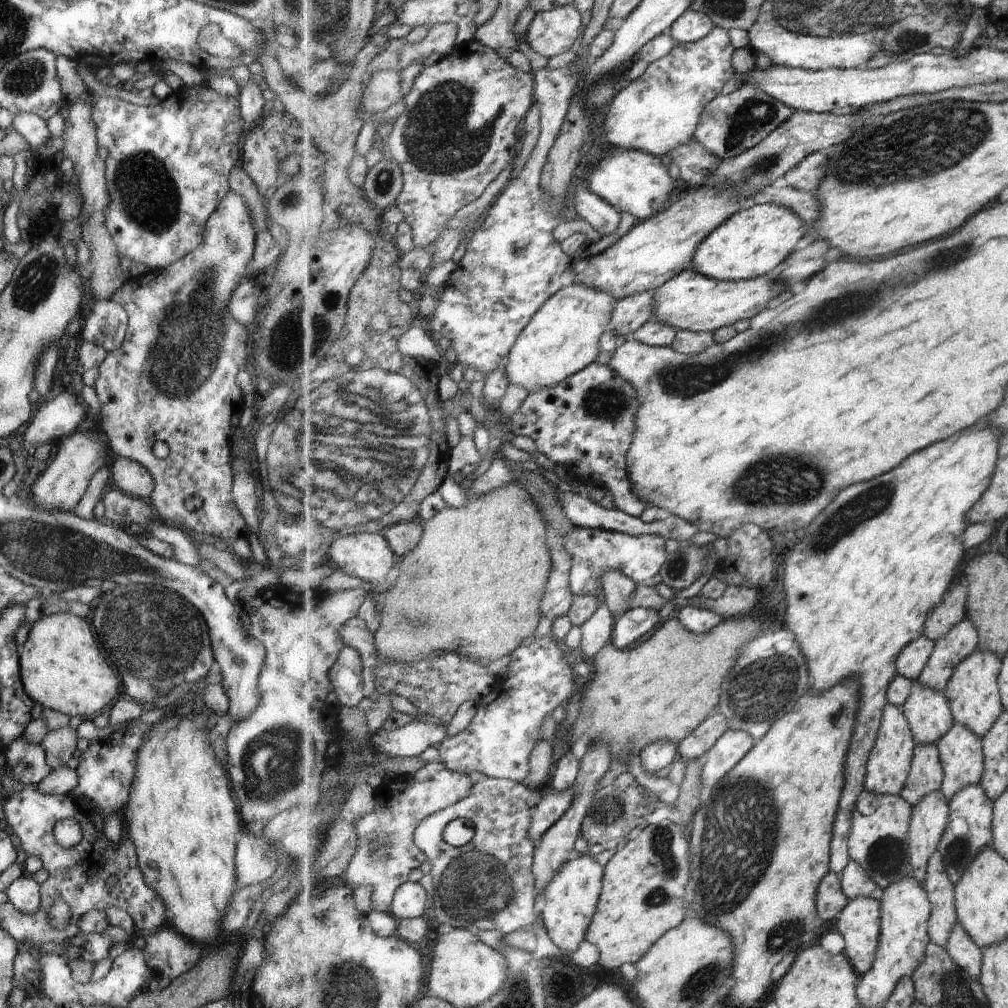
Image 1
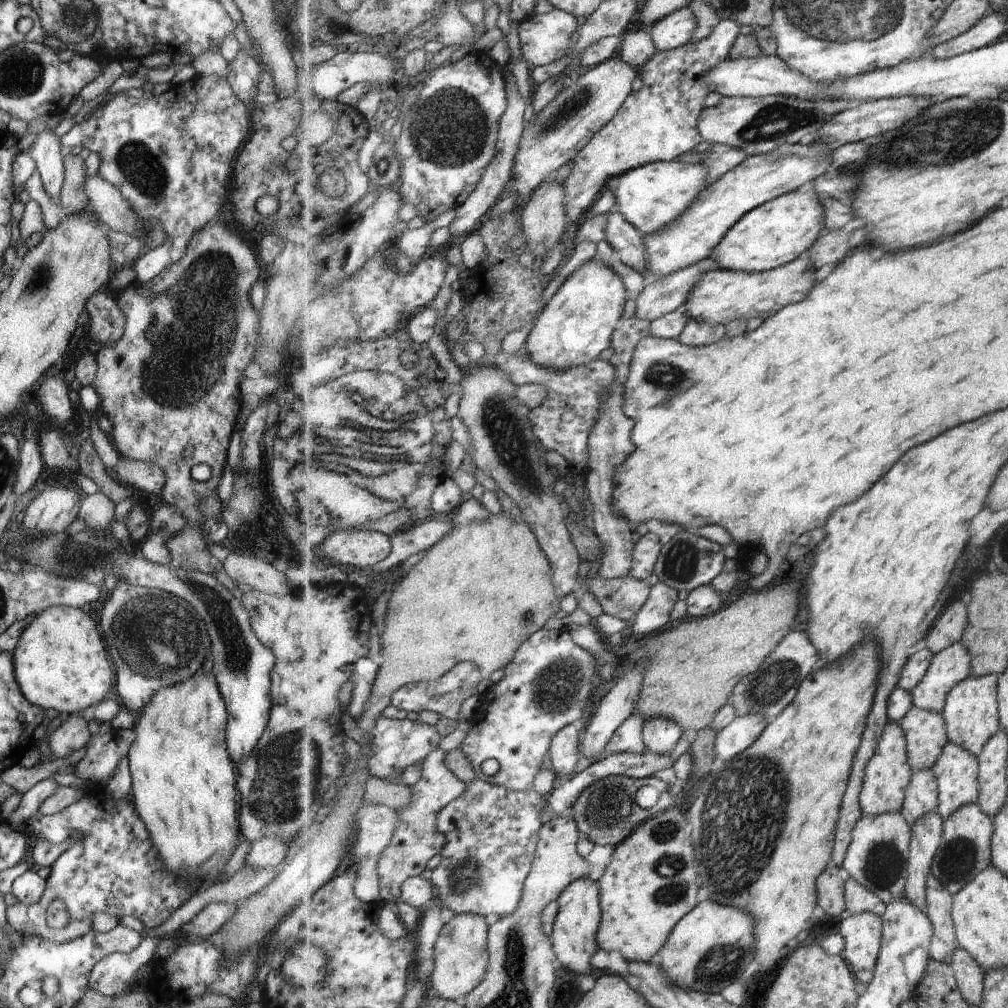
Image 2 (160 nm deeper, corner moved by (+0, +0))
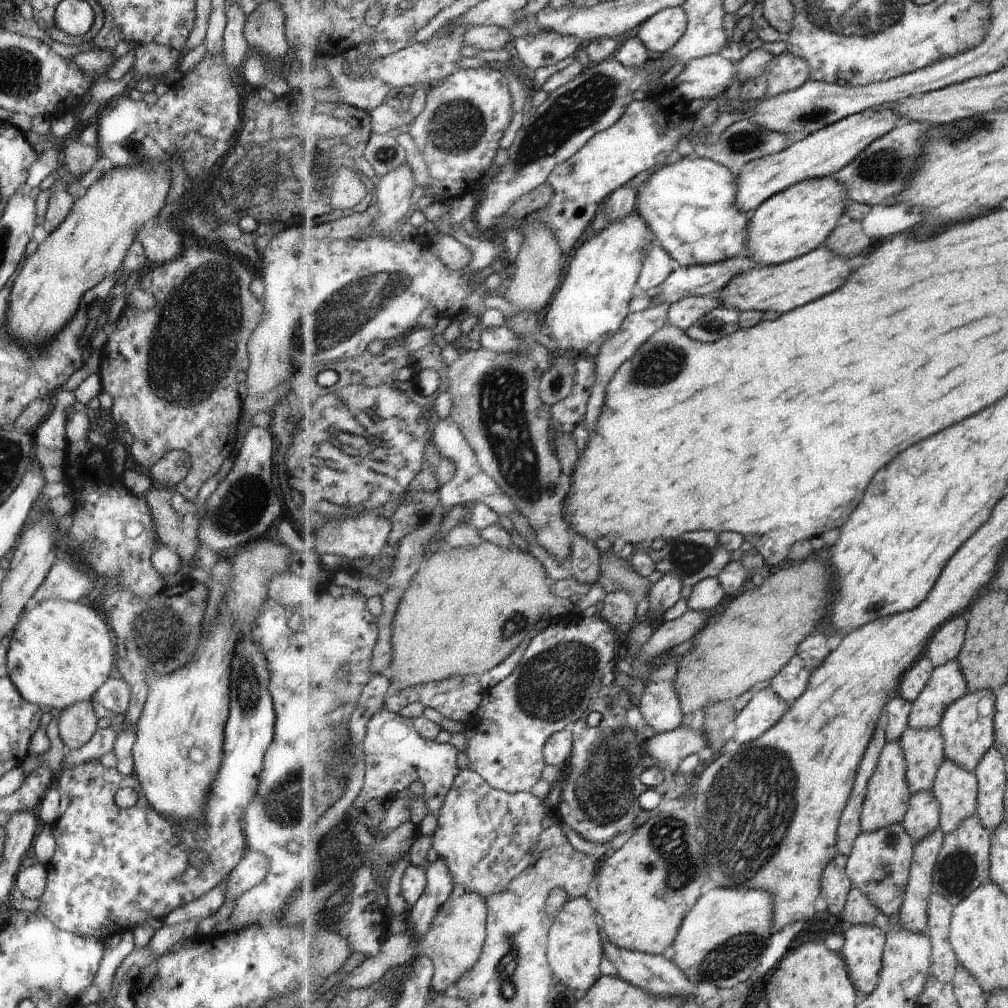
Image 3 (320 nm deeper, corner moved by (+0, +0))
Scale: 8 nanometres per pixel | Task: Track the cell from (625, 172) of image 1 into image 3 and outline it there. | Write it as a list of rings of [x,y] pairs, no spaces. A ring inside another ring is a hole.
[[[685,157],[658,169],[639,186],[637,212],[649,223],[656,242],[683,267],[746,256],[751,216],[738,205],[737,180],[734,172],[721,163]]]

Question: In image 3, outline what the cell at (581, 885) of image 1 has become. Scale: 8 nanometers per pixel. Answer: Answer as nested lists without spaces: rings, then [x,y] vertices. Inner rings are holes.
[[[579,897],[564,905],[548,934],[548,961],[562,984],[587,992],[600,980],[601,962],[605,955],[604,944],[601,943],[603,935],[599,914],[589,900]]]

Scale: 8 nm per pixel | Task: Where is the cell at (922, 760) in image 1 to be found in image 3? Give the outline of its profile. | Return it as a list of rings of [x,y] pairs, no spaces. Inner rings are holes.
[[[925,791],[912,795],[902,825],[912,836],[916,846],[940,828],[940,818],[940,802],[932,791]]]

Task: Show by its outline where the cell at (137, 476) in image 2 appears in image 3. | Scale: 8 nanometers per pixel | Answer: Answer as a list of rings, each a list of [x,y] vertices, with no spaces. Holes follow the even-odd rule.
[[[171,449],[149,468],[152,484],[173,488],[188,475],[190,469],[189,455],[183,449]]]

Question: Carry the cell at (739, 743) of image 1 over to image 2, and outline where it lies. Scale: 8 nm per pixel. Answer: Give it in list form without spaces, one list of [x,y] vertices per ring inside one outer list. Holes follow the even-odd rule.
[[[758,714],[738,716],[716,738],[716,753],[721,761],[727,762],[747,750],[763,734],[769,724]]]

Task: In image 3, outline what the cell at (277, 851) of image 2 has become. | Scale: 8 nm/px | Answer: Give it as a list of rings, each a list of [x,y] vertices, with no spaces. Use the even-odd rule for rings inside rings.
[[[245,850],[241,860],[226,874],[225,901],[234,901],[247,889],[259,884],[266,875],[268,864],[261,853]]]

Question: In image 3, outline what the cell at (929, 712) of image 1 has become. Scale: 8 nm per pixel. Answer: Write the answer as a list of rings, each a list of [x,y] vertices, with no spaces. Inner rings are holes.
[[[908,726],[899,742],[908,762],[909,790],[913,795],[931,791],[938,770],[947,759],[940,728],[915,730]]]

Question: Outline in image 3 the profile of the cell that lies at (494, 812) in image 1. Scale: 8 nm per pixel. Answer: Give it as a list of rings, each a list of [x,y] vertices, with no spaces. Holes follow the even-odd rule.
[[[469,768],[460,771],[438,814],[438,827],[432,840],[437,854],[446,860],[457,891],[477,893],[486,900],[489,895],[502,893],[513,878],[531,866],[539,836],[544,833],[543,820],[550,814],[543,801],[528,791],[513,794],[492,787],[480,774]]]

